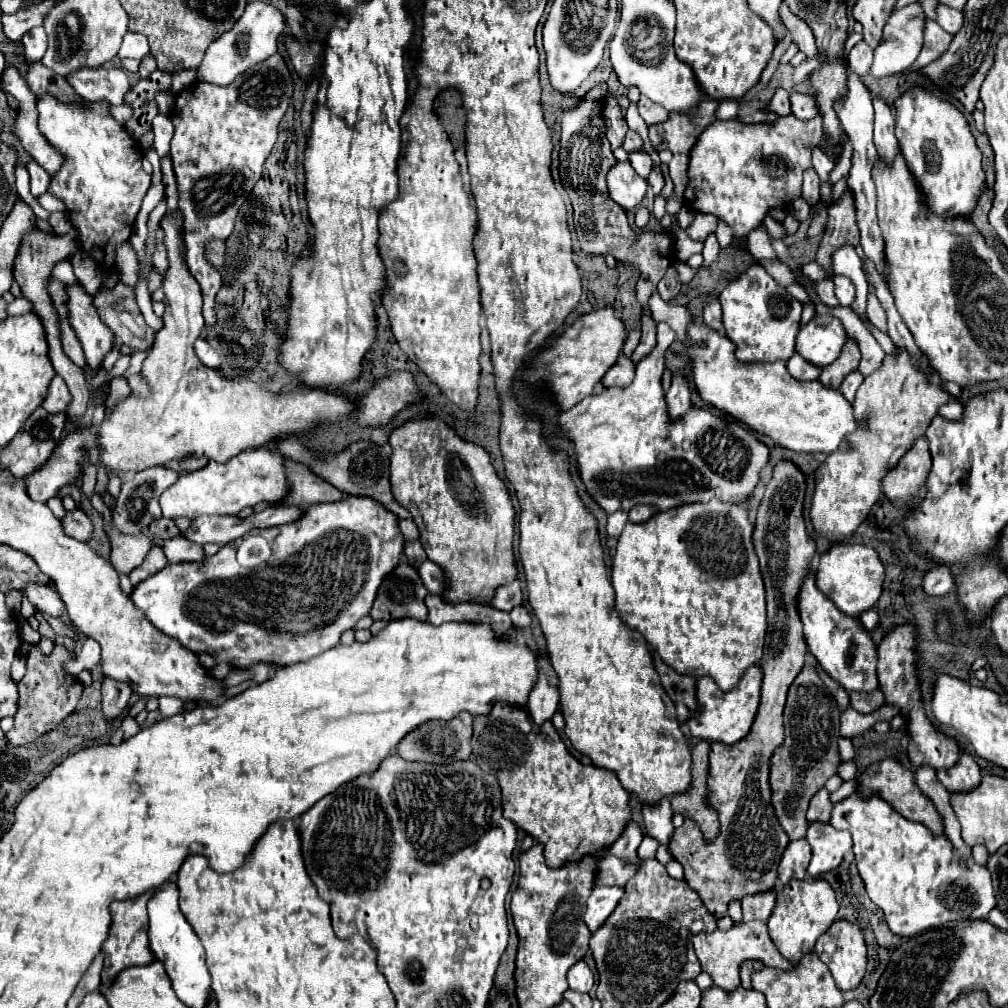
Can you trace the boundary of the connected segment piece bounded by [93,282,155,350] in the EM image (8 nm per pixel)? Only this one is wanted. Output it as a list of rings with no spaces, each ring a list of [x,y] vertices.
[[[119,282],[115,290],[99,290],[93,304],[101,320],[125,346],[131,350],[149,350],[153,346],[155,332],[145,324],[129,286]]]

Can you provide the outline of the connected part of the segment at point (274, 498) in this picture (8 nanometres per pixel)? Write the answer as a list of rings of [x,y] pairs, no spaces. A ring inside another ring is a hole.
[[[259,448],[247,450],[231,458],[227,464],[217,464],[211,460],[205,468],[189,474],[179,474],[179,480],[161,494],[161,510],[165,518],[185,516],[193,520],[195,516],[235,516],[247,506],[255,506],[259,502],[277,504],[285,500],[289,494],[289,480],[285,474],[285,456],[275,448]]]

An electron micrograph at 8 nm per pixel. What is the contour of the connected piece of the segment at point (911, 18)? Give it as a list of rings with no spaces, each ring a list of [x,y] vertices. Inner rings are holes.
[[[919,2],[909,4],[905,8],[899,8],[899,10],[893,10],[891,18],[885,24],[883,40],[875,48],[875,62],[871,66],[871,74],[873,76],[877,76],[877,78],[893,76],[893,74],[903,72],[905,68],[909,68],[915,62],[915,58],[919,56],[921,46],[923,46],[923,30],[925,30],[926,18],[927,16],[925,16],[925,12],[923,12]]]

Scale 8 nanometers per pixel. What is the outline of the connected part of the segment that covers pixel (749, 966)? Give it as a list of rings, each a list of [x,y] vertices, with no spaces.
[[[749,960],[749,962],[745,962],[741,966],[741,986],[745,990],[751,990],[751,974],[761,970],[761,968],[763,968],[763,964],[761,962],[753,962],[753,960]]]

